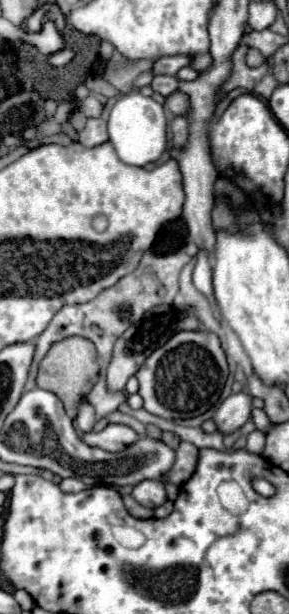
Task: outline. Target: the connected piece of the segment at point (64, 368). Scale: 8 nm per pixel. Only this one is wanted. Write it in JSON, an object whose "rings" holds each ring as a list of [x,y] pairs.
{"rings":[[[67,337],[63,341],[53,343],[47,355],[41,359],[37,371],[37,387],[55,393],[63,401],[67,415],[75,419],[79,401],[91,391],[97,377],[99,377],[99,363],[97,363],[95,345],[85,337]]]}

